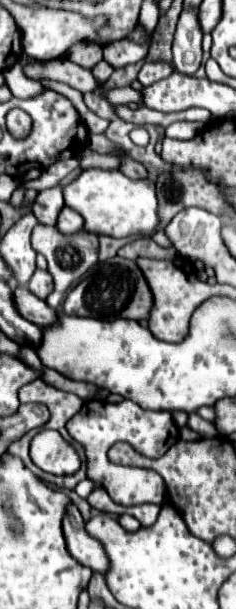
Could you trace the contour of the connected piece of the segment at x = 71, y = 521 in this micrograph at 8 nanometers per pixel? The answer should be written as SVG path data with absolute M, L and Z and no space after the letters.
M69 504L69 510L63 516L63 534L73 558L79 558L79 564L91 568L93 572L107 572L109 560L103 546L85 532L85 522L79 510Z

